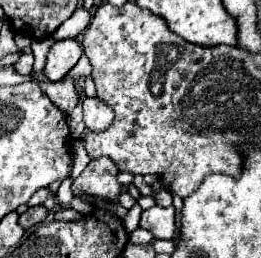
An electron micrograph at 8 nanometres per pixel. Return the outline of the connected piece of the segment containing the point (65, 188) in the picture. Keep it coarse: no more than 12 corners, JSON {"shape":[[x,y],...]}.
{"shape":[[66,177],[56,194],[60,203],[70,203],[75,198],[71,190],[72,180]]}

